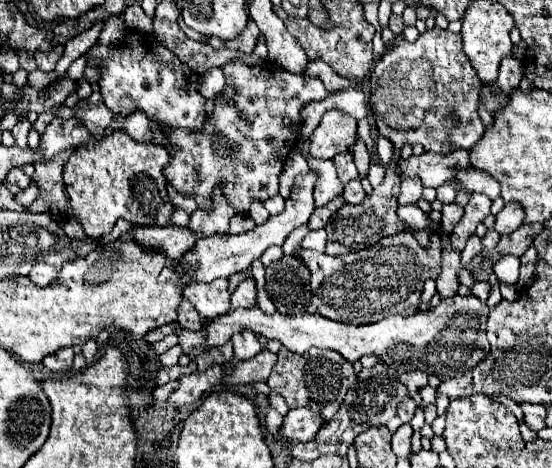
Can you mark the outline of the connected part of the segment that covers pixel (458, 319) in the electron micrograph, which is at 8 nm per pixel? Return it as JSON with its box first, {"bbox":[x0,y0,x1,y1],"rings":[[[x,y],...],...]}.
{"bbox":[198,295,490,381],"rings":[[[476,295],[470,297],[450,297],[450,299],[442,299],[440,305],[434,311],[418,311],[412,317],[386,317],[382,321],[376,323],[368,323],[368,325],[350,325],[350,323],[336,323],[330,319],[324,319],[322,315],[266,315],[262,313],[258,307],[252,309],[236,309],[230,311],[226,315],[214,317],[214,319],[204,319],[204,325],[208,327],[206,331],[206,343],[198,347],[198,351],[206,349],[206,347],[218,347],[230,341],[230,337],[234,333],[238,333],[240,329],[252,329],[256,335],[264,335],[268,339],[278,339],[286,349],[294,351],[294,353],[306,353],[310,347],[320,347],[320,349],[334,349],[338,351],[344,359],[348,359],[350,363],[358,361],[364,355],[376,355],[380,357],[386,365],[390,365],[394,371],[426,371],[428,375],[436,375],[440,381],[444,379],[452,379],[452,377],[460,377],[466,371],[470,371],[472,367],[476,367],[478,361],[482,361],[486,357],[486,353],[490,351],[490,343],[486,339],[486,319],[488,319],[488,305],[484,301],[480,301]]]}

